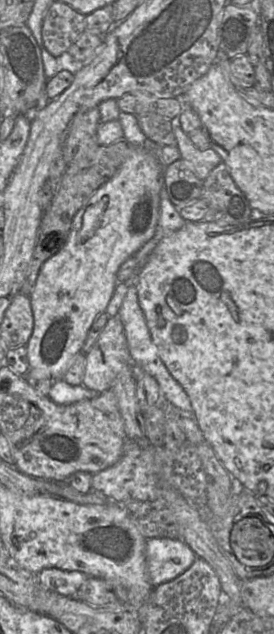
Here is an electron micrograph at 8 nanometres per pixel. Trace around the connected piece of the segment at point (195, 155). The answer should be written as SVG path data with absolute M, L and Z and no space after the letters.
M171 119L176 146L179 148L181 157L193 168L197 177L204 181L211 170L221 161L221 157L212 149L199 149L189 139L180 127L178 120Z

